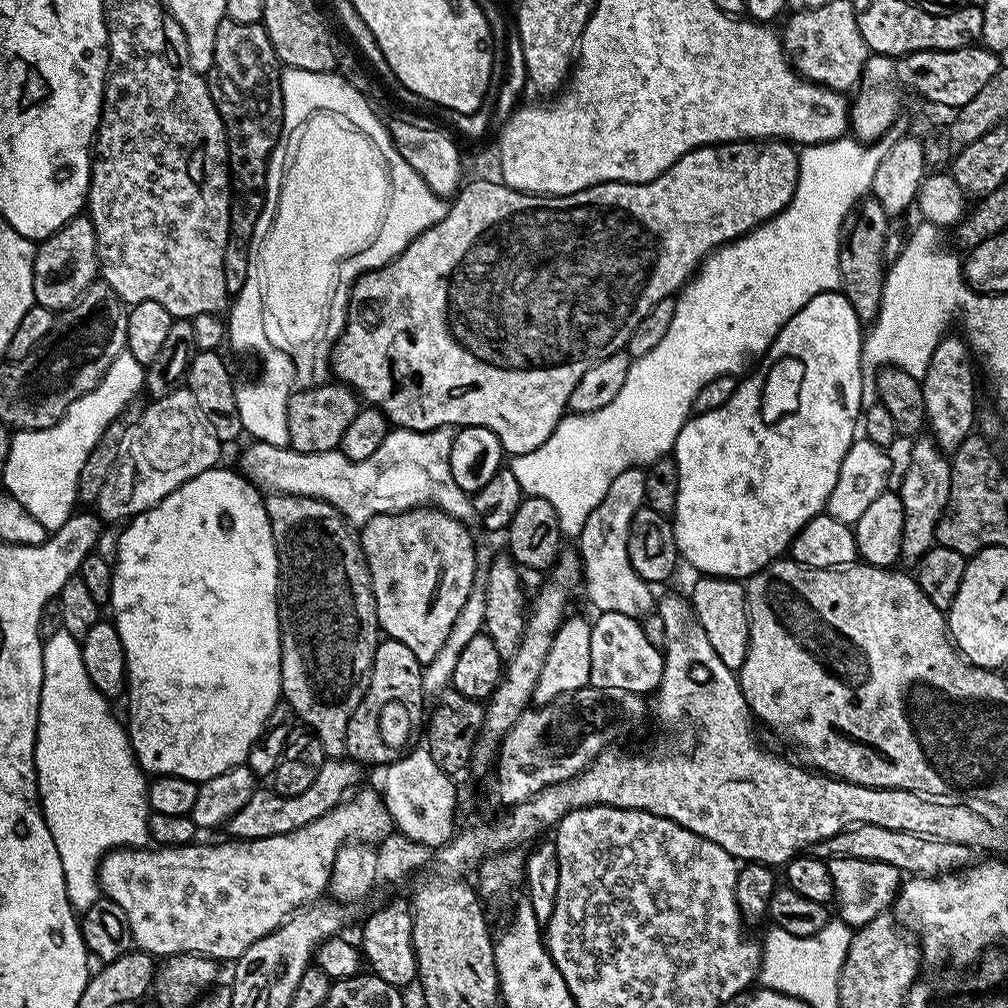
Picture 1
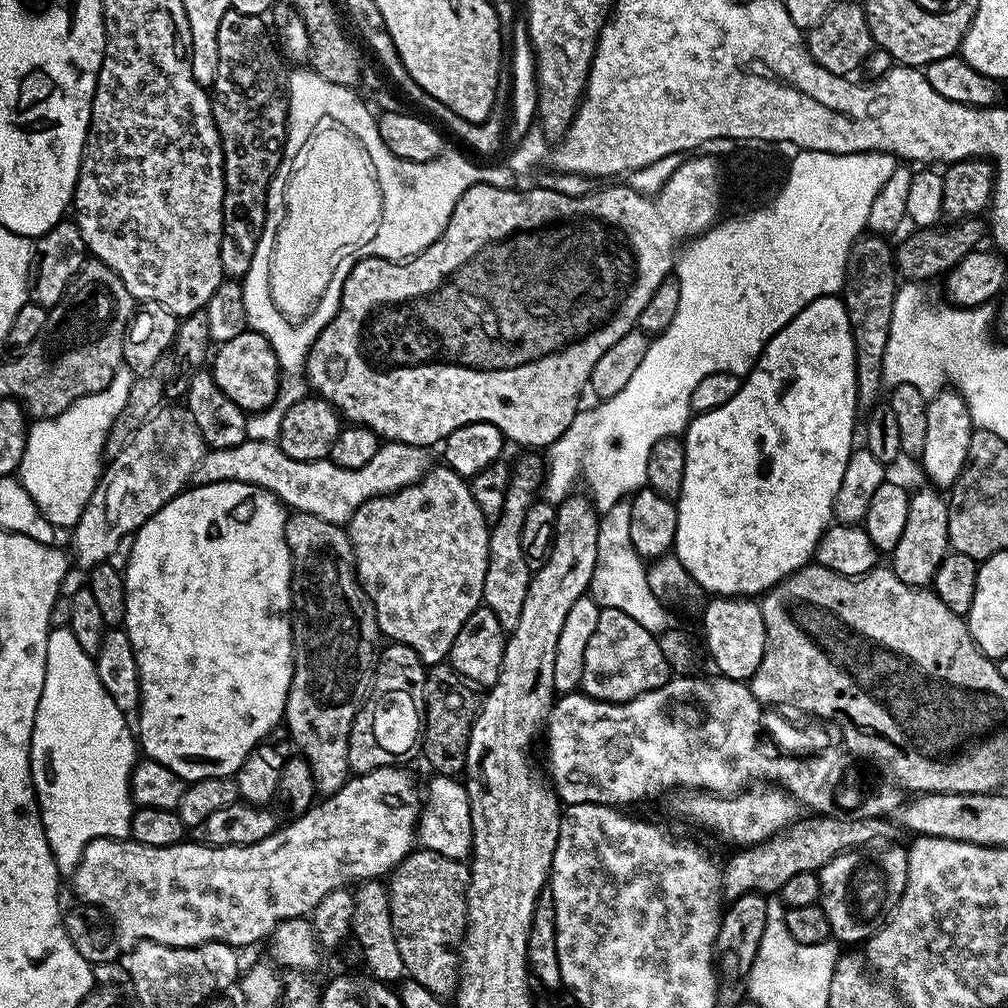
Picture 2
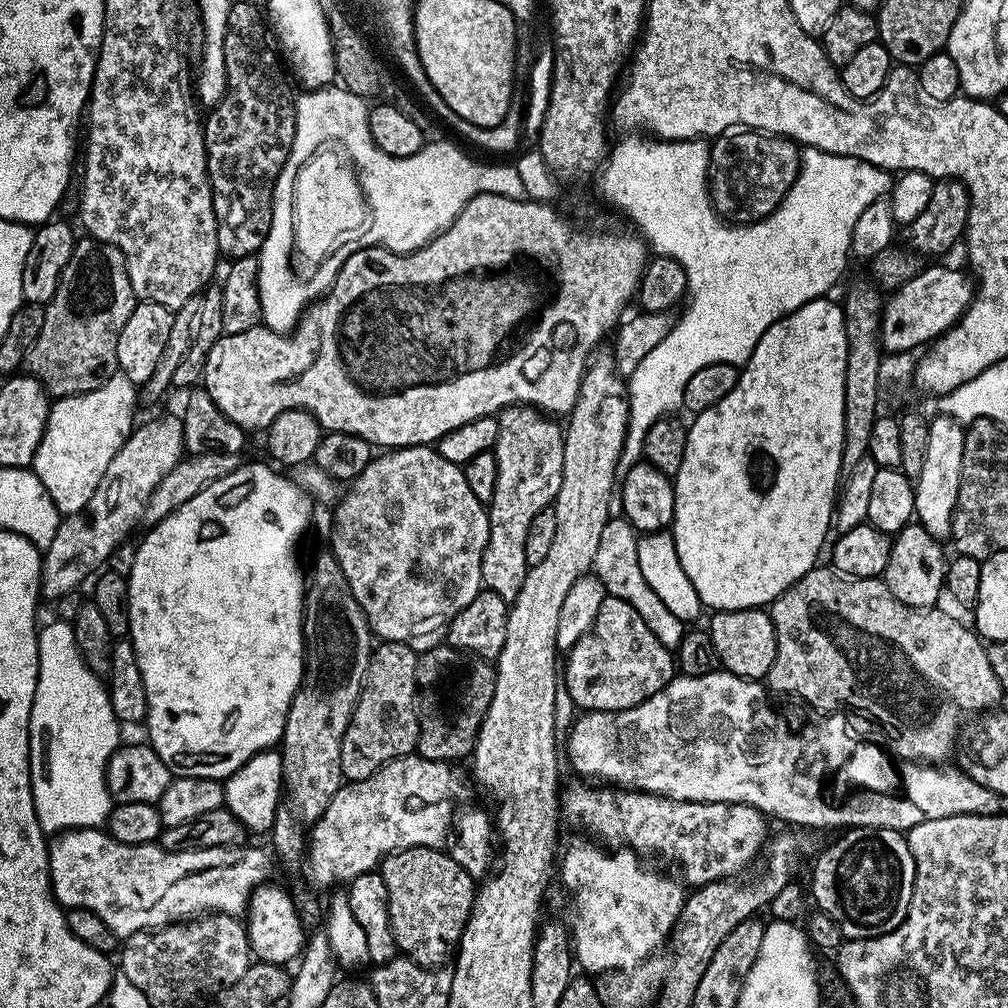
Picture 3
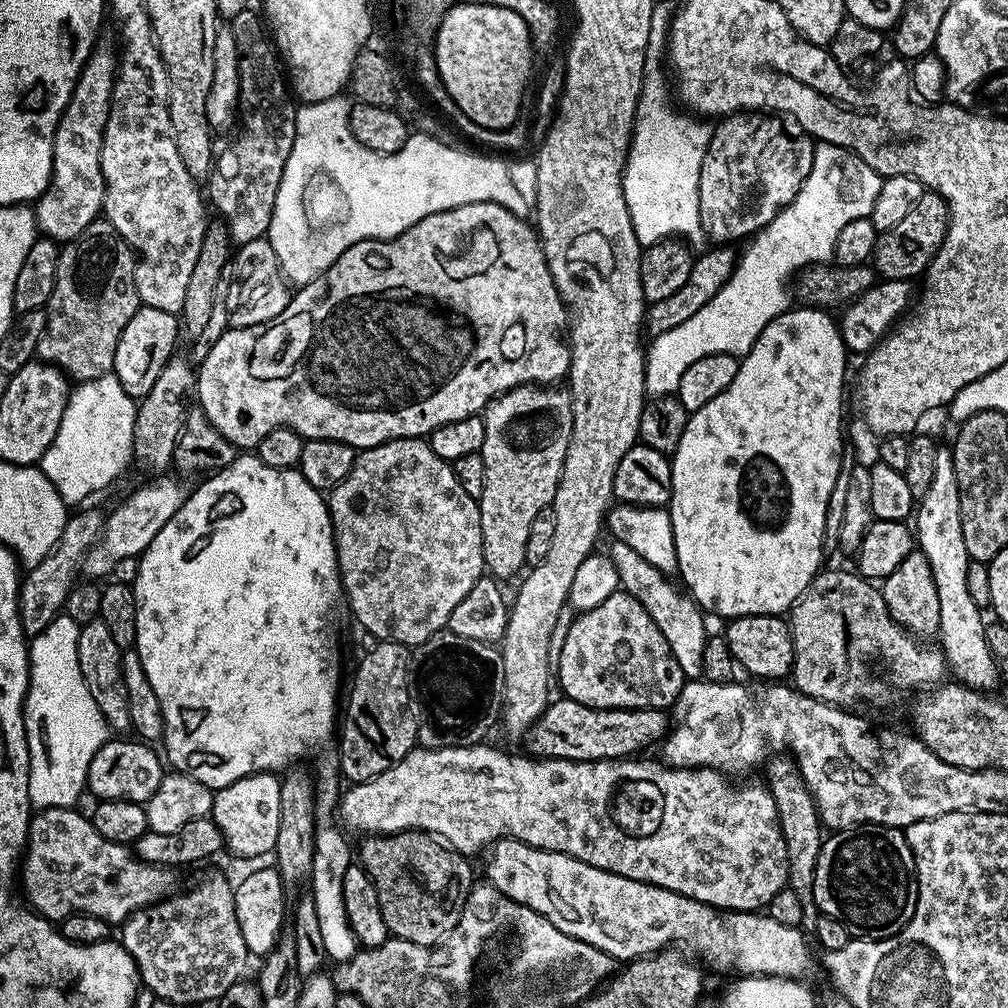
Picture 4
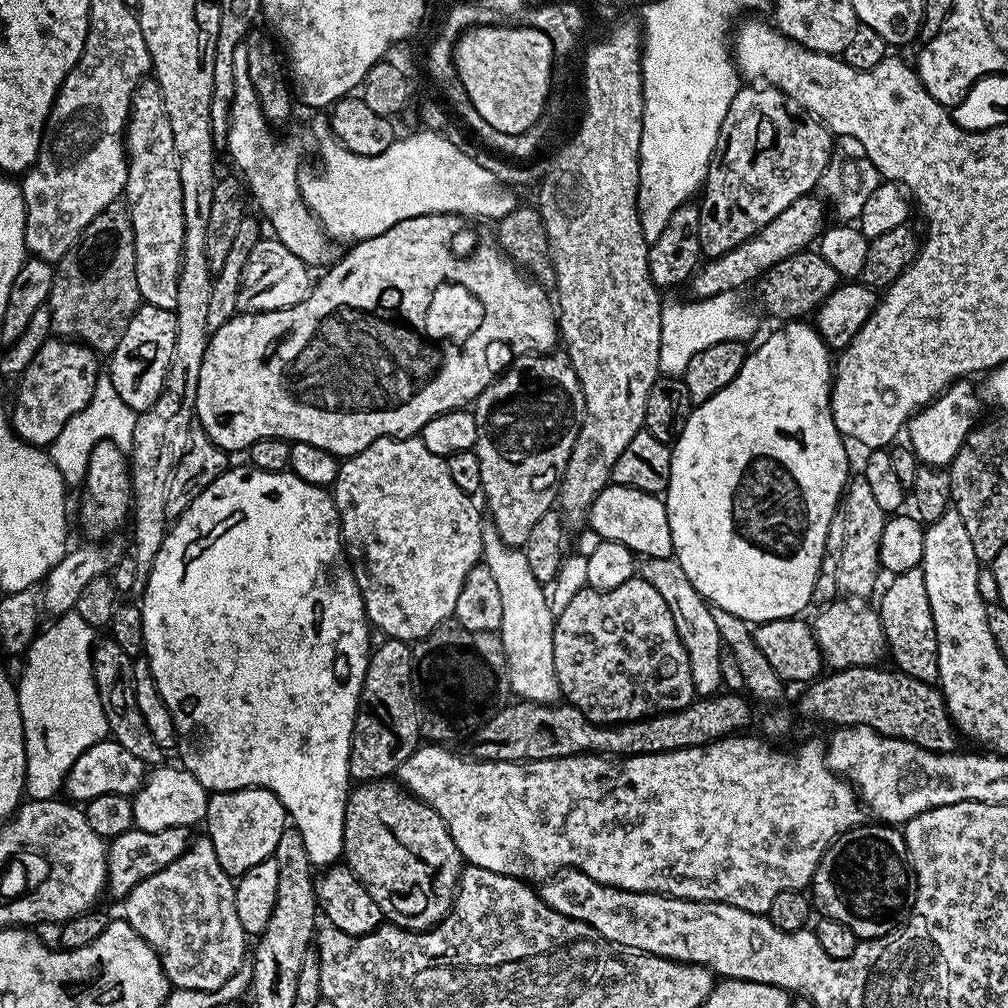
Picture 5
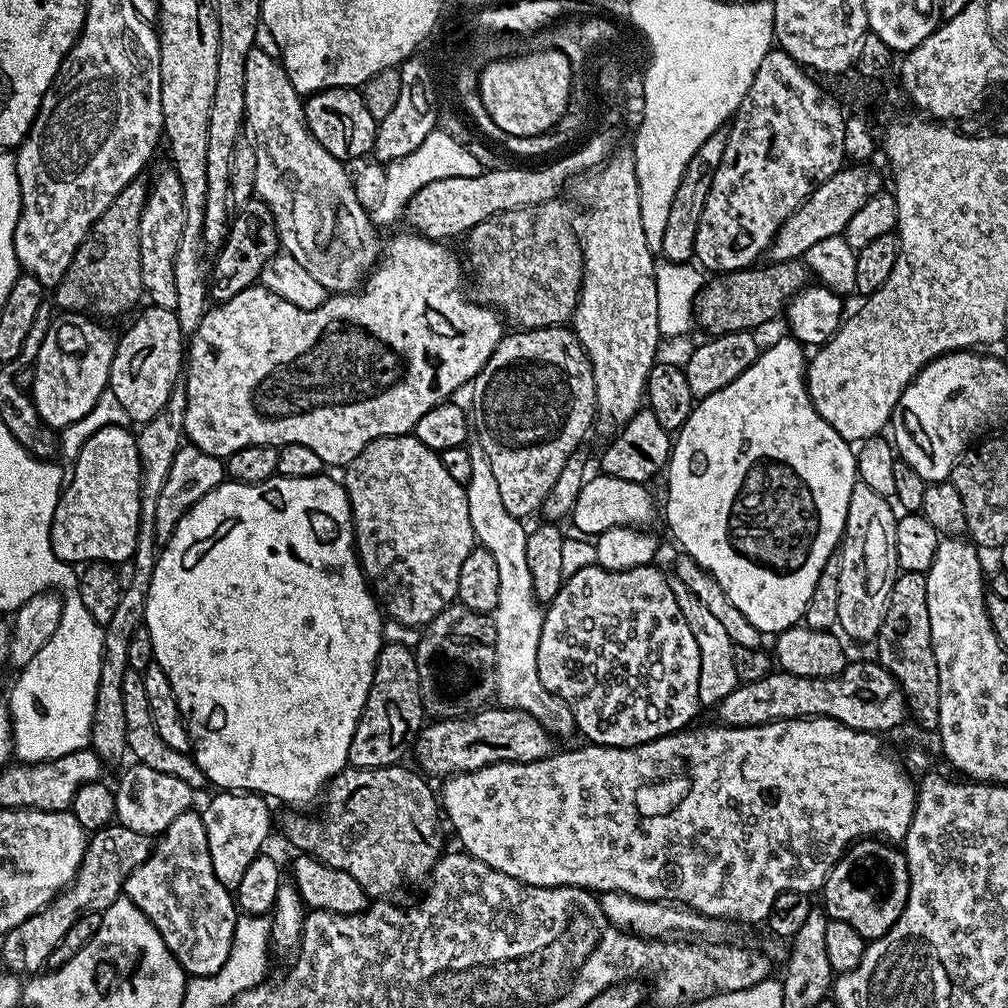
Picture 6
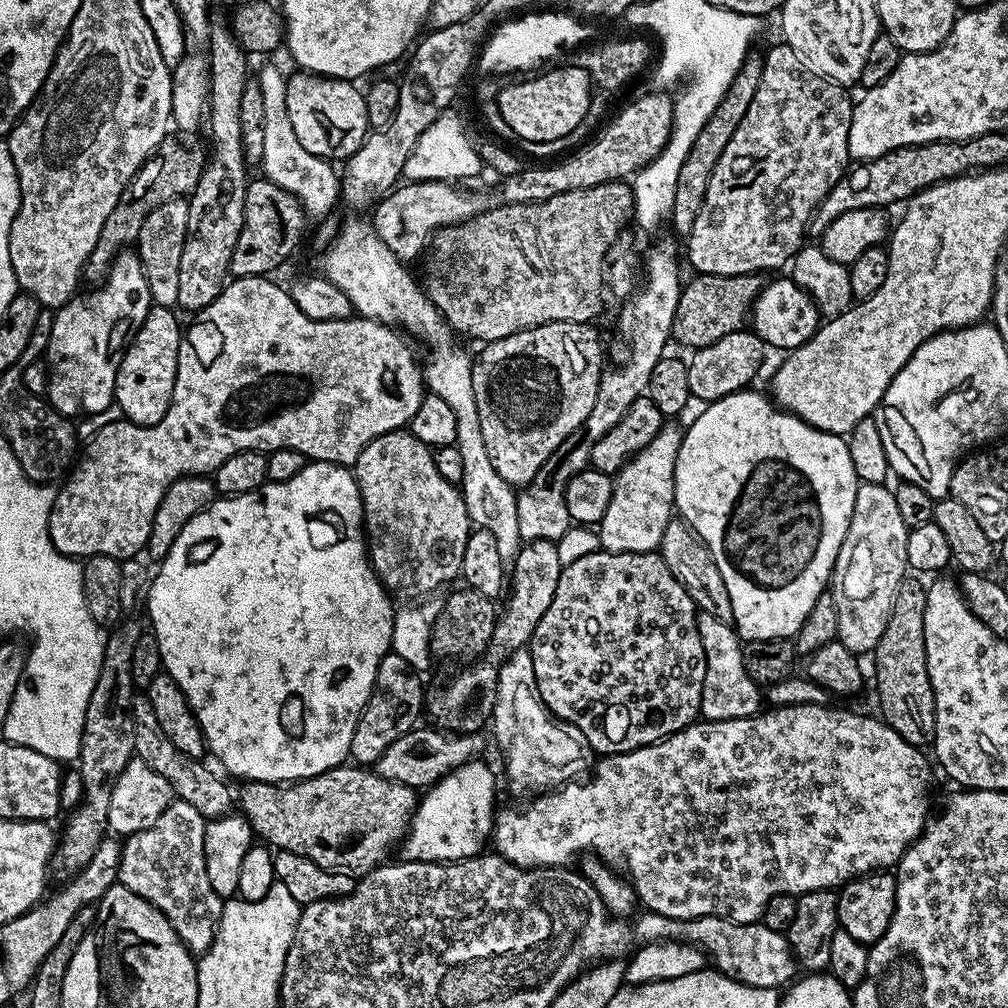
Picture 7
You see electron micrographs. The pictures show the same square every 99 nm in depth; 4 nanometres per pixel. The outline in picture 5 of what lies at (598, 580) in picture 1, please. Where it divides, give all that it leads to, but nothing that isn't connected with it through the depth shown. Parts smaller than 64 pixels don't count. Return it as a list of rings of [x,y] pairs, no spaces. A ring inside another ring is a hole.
[[[672,557],[644,558],[638,564],[639,579],[650,582],[662,598],[666,598],[666,606],[670,606],[670,614],[674,618],[674,626],[678,636],[682,638],[684,649],[690,662],[690,674],[694,682],[696,696],[703,698],[717,695],[722,688],[722,669],[719,662],[719,652],[722,647],[718,628],[711,618],[711,607],[708,601],[703,600],[694,590],[690,578],[686,578],[686,570]]]

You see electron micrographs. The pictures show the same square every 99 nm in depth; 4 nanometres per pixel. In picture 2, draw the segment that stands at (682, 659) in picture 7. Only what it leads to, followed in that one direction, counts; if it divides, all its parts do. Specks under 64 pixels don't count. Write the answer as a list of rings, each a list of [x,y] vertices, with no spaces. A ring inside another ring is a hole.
[[[601,608],[598,626],[594,626],[590,642],[586,642],[579,691],[591,699],[623,704],[644,692],[661,688],[669,679],[670,671],[654,633],[638,626],[638,622],[634,622],[630,614],[622,614],[622,610]]]

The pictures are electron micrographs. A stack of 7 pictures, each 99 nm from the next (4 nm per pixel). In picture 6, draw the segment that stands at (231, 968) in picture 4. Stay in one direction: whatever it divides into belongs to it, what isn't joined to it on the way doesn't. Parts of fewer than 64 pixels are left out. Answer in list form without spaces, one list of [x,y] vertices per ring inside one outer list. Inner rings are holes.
[[[189,810],[178,814],[170,826],[160,833],[152,853],[126,878],[123,895],[128,897],[142,914],[162,934],[162,942],[172,951],[172,957],[183,966],[189,977],[217,975],[230,954],[238,917],[238,905],[233,893],[214,874],[210,866],[210,846],[206,842],[206,826],[199,811]]]

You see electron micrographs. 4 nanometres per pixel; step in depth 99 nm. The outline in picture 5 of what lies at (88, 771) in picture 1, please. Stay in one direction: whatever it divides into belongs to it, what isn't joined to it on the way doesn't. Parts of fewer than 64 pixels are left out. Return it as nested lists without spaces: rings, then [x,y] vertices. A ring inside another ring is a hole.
[[[75,610],[66,613],[66,615],[51,621],[52,625],[48,629],[45,627],[39,633],[38,642],[33,642],[29,646],[26,659],[28,665],[24,668],[24,673],[18,679],[18,695],[20,697],[20,713],[22,714],[22,722],[24,723],[24,745],[26,746],[26,778],[24,783],[26,785],[26,792],[31,799],[34,800],[51,800],[64,787],[64,779],[70,770],[70,766],[74,766],[74,762],[78,758],[78,754],[82,754],[90,746],[94,746],[99,740],[105,739],[109,735],[108,723],[106,722],[106,714],[102,710],[102,702],[100,695],[96,689],[94,682],[94,674],[92,673],[92,646],[94,643],[94,629],[82,620]]]

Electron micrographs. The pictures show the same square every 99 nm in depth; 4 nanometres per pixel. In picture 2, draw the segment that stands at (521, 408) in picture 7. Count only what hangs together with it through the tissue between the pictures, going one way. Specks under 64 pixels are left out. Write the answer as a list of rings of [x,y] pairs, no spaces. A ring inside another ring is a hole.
[[[524,454],[517,464],[511,465],[512,477],[506,490],[504,512],[491,525],[488,533],[488,565],[482,604],[483,607],[494,610],[498,622],[502,622],[505,633],[508,634],[514,630],[514,626],[518,626],[522,605],[526,603],[528,583],[532,580],[532,571],[522,558],[522,522],[526,518],[526,510],[536,503],[546,475],[545,461],[536,456],[539,455]]]

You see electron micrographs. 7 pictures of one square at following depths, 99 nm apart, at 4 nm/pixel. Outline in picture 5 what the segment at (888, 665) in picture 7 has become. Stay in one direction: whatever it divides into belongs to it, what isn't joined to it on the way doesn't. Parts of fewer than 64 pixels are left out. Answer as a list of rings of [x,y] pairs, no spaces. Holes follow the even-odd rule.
[[[924,569],[898,572],[889,580],[892,581],[888,589],[879,593],[878,603],[887,655],[892,655],[891,663],[910,678],[918,678],[927,684],[939,681],[938,638],[934,630],[934,614],[930,610],[930,594],[926,594]]]

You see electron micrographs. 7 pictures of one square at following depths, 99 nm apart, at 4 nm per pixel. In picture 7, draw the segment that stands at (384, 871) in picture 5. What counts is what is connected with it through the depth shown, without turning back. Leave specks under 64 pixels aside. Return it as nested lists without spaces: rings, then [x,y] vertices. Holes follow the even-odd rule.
[[[348,767],[331,768],[317,776],[283,784],[249,780],[238,792],[239,811],[247,816],[253,833],[273,849],[302,854],[323,868],[353,874],[369,872],[385,863],[388,851],[403,841],[418,796],[410,786],[390,782],[375,770]]]

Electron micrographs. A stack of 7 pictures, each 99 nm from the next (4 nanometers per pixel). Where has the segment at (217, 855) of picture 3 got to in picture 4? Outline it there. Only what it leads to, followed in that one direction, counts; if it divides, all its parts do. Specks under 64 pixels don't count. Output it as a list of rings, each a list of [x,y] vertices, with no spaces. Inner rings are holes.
[[[41,808],[33,815],[28,824],[28,846],[22,857],[22,876],[23,872],[27,903],[53,922],[65,920],[73,912],[85,912],[107,920],[109,925],[120,926],[139,908],[149,908],[177,891],[173,869],[147,864],[125,845],[102,838],[91,819],[76,808]]]

